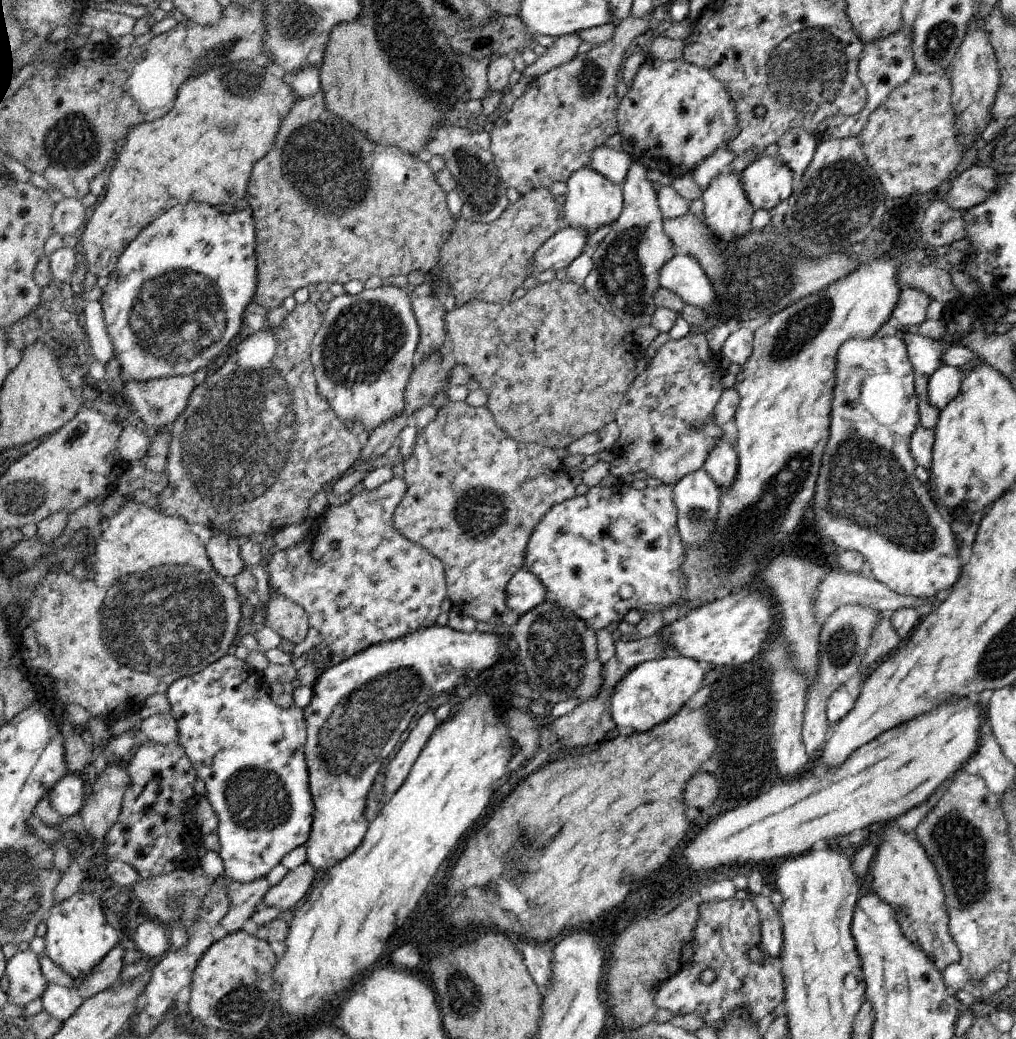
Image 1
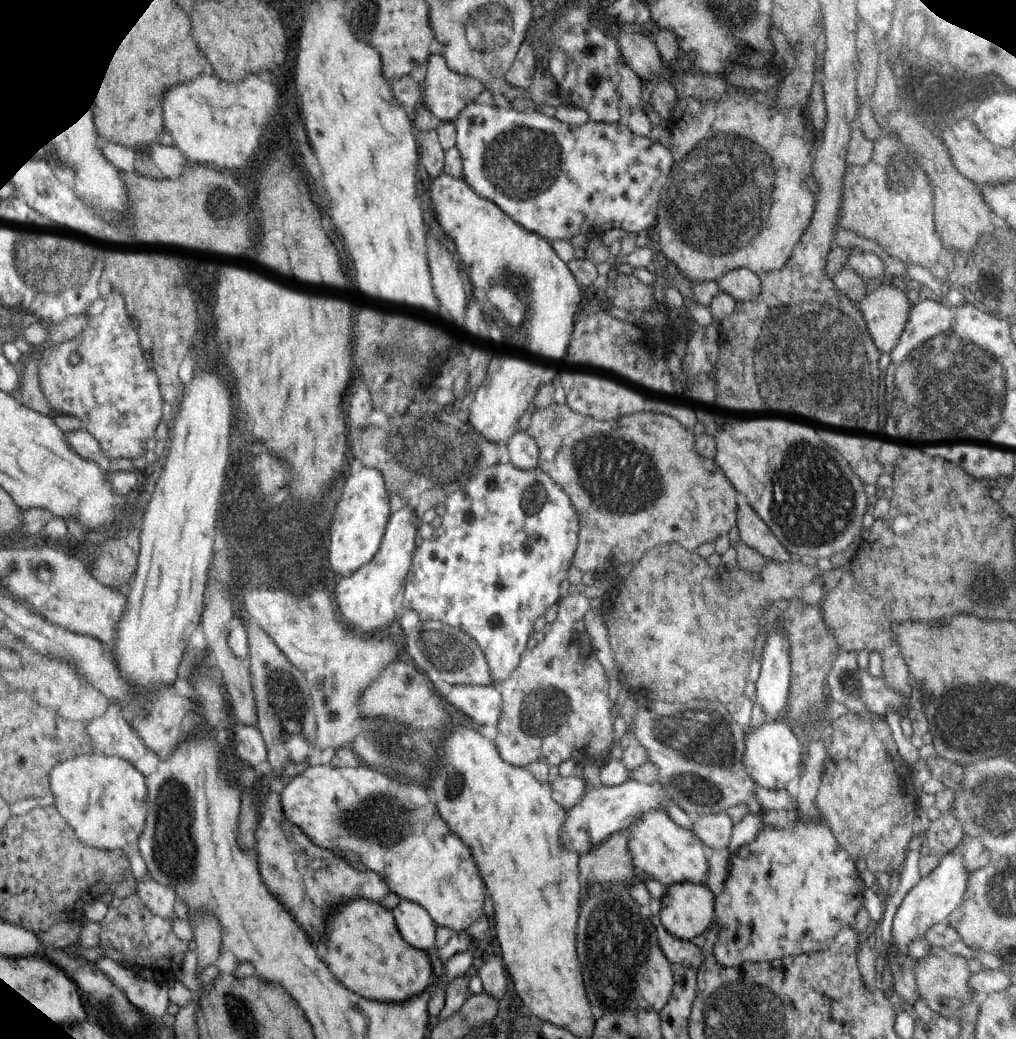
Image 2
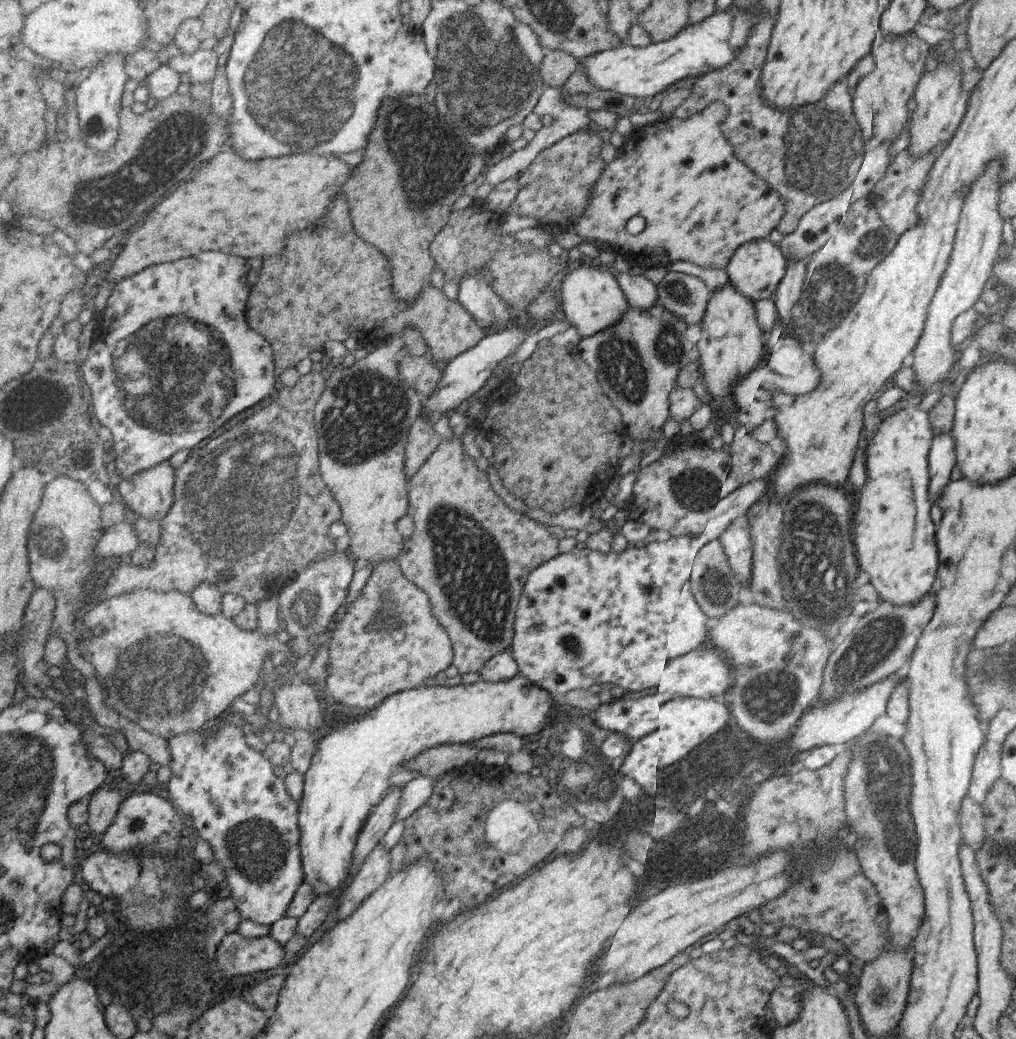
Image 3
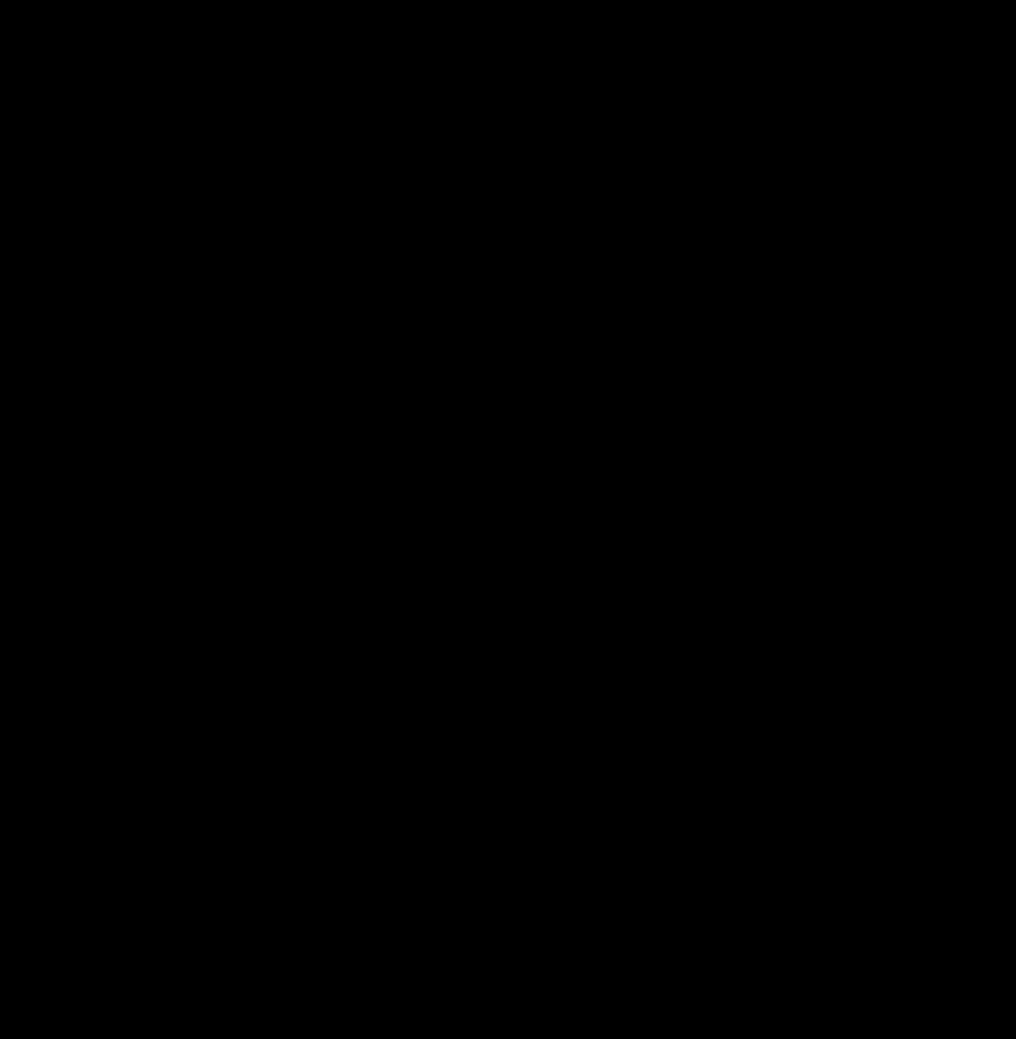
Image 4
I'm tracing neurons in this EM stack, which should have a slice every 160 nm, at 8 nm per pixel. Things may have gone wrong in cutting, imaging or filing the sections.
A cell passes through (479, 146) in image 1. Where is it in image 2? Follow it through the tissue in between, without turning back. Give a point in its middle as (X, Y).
(857, 691)

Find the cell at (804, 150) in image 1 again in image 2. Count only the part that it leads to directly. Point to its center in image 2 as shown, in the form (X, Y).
(686, 953)

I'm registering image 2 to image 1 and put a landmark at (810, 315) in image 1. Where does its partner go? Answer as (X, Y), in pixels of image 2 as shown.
(558, 875)

